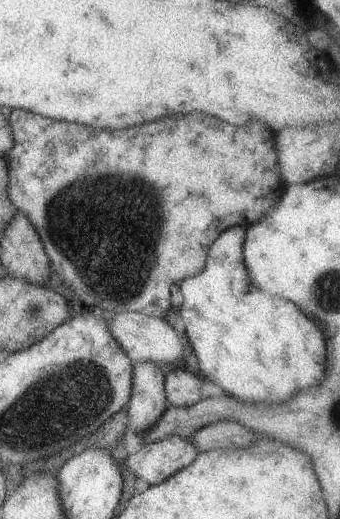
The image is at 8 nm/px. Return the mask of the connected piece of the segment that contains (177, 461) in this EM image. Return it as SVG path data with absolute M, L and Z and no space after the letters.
M177 436L166 437L153 443L143 444L136 453L127 455L124 460L125 469L135 479L143 480L147 486L155 485L171 477L176 471L187 467L197 453L197 447L193 447L193 443L188 438L181 439L181 437Z

